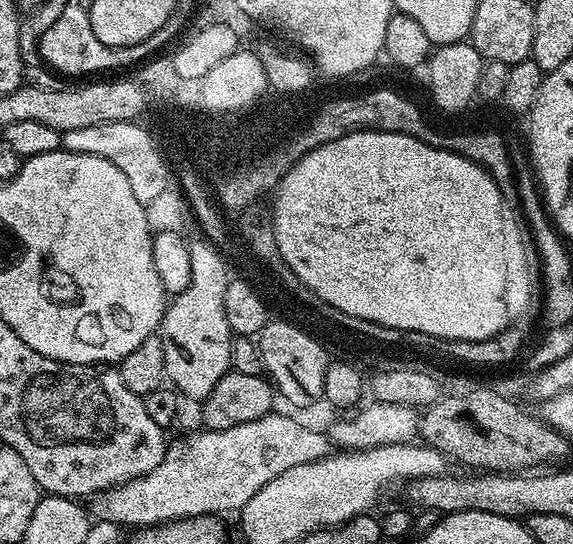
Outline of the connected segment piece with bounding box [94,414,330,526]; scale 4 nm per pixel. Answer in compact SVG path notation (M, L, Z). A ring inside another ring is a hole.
M267 414L226 430L199 430L185 440L176 440L173 444L171 441L164 453L164 460L154 466L154 470L127 480L125 484L118 484L115 488L105 488L95 497L95 519L121 526L151 526L187 516L209 516L224 512L236 514L246 506L246 502L250 502L250 498L254 498L254 494L258 494L258 490L262 490L262 486L266 486L266 482L270 482L270 478L278 478L282 470L290 470L290 466L302 466L302 462L314 462L329 455L330 440L325 433L323 436L288 416L274 415Z

